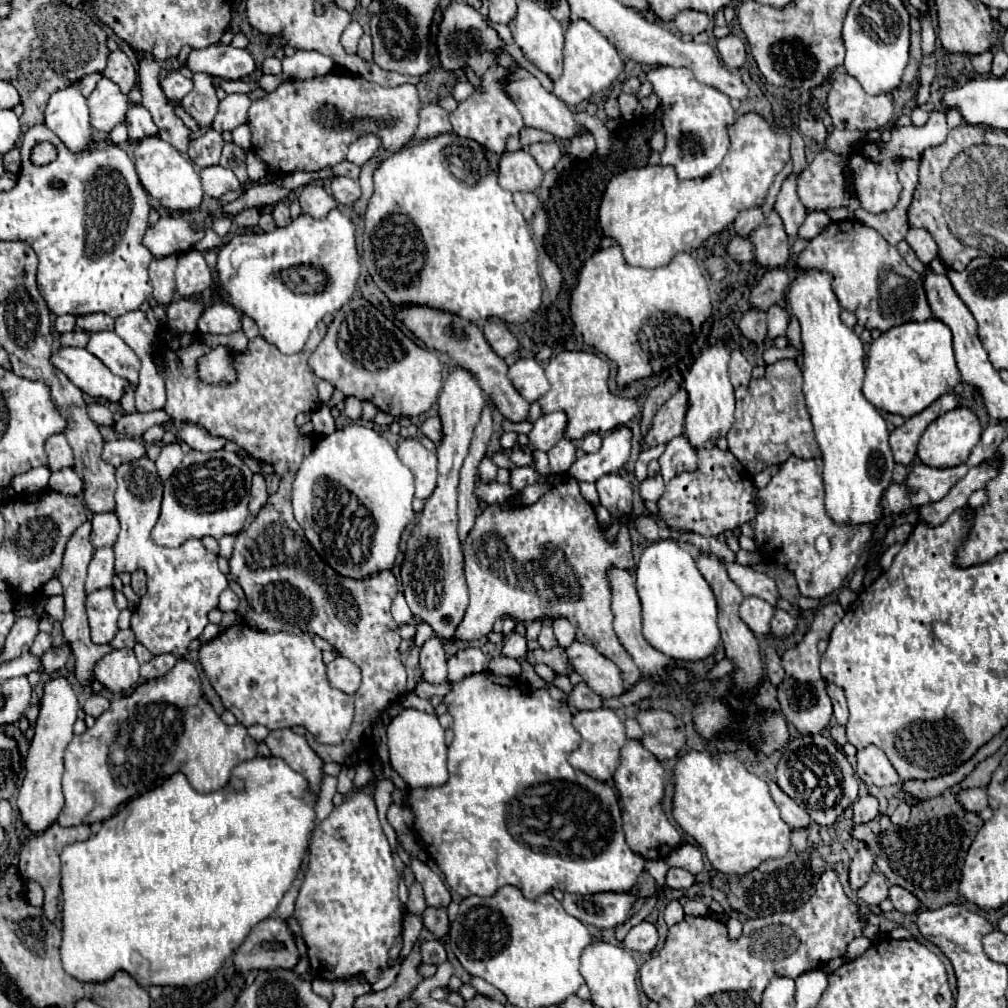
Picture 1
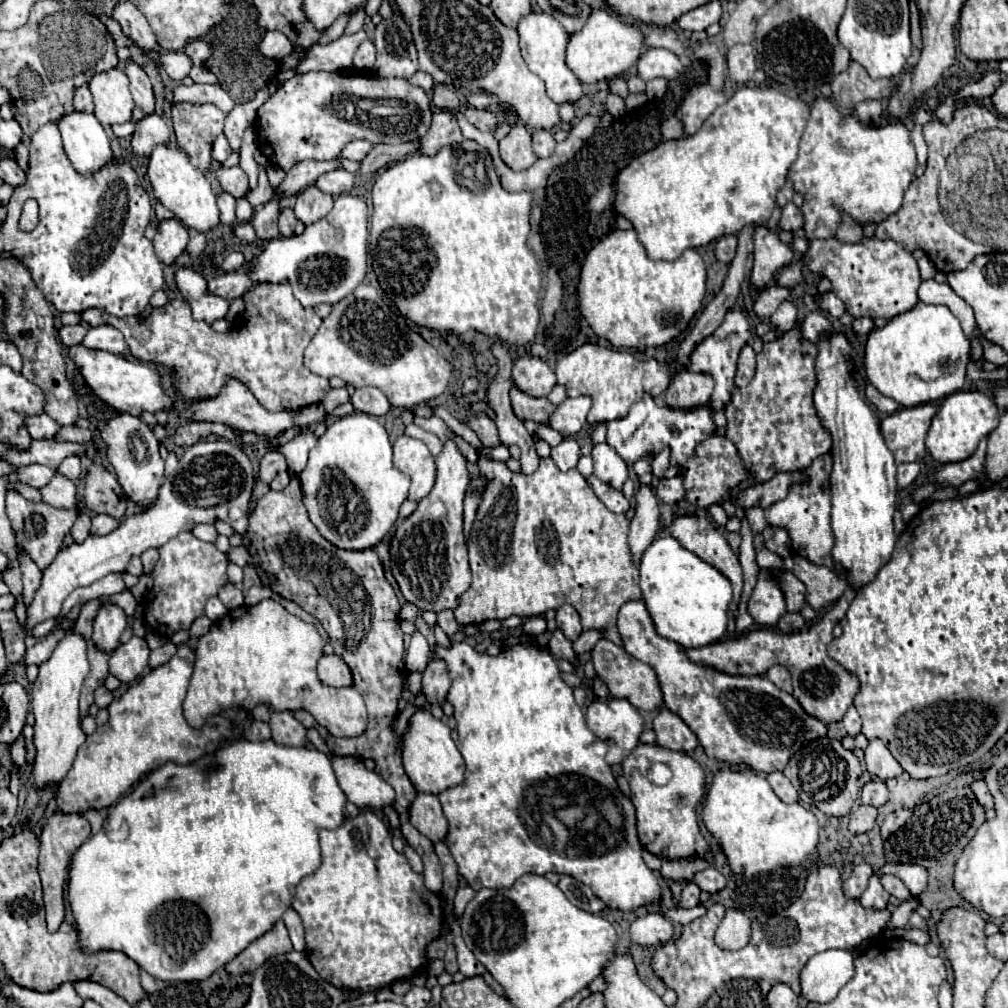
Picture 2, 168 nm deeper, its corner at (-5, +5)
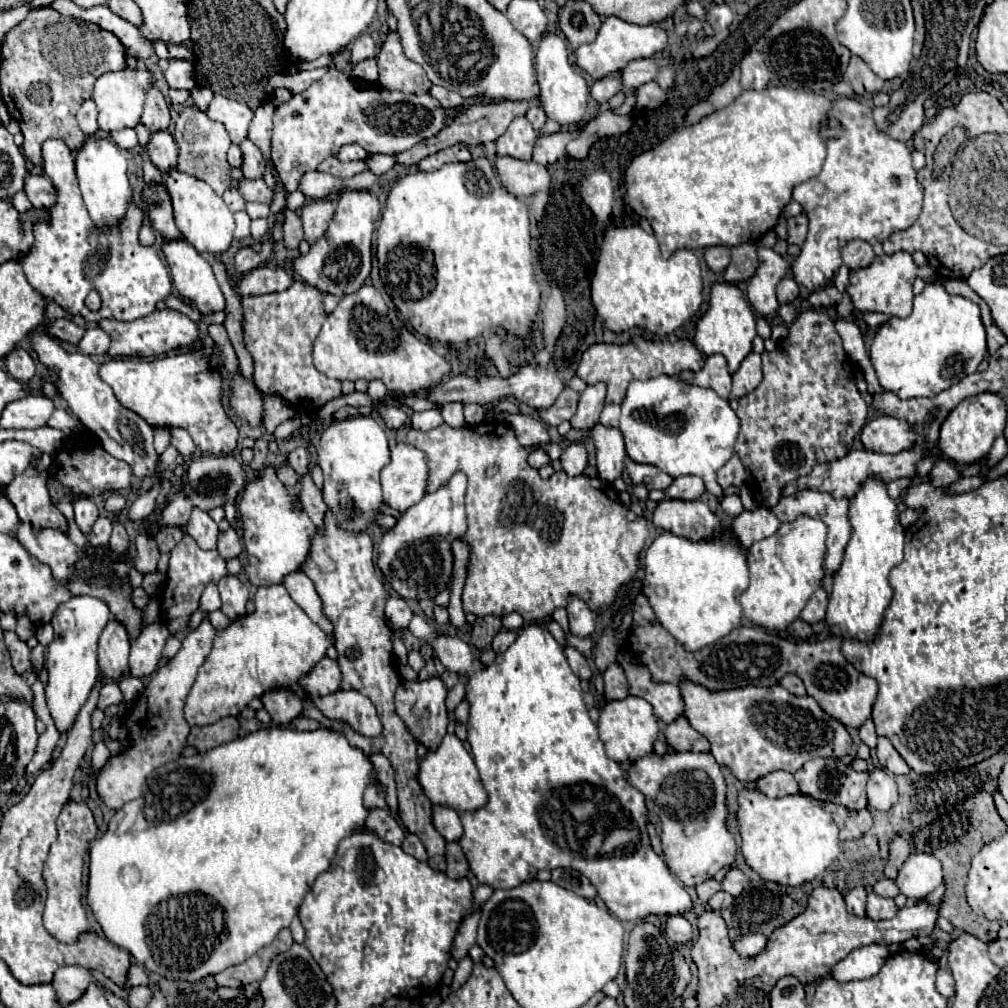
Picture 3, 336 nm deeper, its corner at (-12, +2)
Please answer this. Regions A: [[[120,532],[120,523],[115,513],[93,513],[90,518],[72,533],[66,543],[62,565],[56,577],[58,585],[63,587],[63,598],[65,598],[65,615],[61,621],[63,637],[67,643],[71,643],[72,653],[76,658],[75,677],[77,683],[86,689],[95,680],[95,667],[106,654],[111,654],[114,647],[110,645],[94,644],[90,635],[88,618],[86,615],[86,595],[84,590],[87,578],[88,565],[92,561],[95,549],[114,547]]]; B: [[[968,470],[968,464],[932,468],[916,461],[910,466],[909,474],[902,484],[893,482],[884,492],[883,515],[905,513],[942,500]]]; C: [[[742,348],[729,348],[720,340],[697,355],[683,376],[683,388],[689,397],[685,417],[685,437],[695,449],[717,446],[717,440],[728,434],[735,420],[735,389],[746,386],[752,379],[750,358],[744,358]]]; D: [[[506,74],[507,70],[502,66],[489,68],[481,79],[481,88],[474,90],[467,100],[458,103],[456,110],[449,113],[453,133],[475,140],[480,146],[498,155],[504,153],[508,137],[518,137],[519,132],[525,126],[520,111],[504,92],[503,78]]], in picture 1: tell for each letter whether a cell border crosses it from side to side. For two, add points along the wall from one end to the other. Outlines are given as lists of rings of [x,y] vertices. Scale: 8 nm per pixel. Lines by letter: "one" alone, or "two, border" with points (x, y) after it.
A: two, border (89, 518), (89, 542), (95, 548)
B: one
C: two, border (731, 350), (728, 362), (728, 377), (734, 389)
D: one

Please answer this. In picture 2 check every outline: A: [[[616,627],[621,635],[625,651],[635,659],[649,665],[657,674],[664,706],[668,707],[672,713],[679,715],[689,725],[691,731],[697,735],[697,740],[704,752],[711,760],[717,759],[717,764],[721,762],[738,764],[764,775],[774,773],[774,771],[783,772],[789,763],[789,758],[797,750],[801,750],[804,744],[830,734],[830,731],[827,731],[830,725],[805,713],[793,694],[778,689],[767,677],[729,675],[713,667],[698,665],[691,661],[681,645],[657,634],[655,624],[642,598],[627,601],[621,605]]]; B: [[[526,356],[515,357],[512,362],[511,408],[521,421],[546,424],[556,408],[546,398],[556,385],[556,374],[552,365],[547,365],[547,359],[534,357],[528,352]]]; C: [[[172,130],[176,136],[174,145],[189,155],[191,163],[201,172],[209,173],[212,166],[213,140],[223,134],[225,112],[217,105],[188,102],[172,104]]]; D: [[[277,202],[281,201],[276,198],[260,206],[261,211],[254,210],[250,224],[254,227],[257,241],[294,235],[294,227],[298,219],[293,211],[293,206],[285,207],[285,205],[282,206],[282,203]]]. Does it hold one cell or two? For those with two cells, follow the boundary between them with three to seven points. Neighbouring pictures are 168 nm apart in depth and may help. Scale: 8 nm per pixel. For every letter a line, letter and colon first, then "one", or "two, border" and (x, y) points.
A: one
B: two, border (514, 385), (531, 396), (543, 396), (545, 398)
C: one
D: two, border (281, 205), (277, 217), (277, 230), (280, 235)

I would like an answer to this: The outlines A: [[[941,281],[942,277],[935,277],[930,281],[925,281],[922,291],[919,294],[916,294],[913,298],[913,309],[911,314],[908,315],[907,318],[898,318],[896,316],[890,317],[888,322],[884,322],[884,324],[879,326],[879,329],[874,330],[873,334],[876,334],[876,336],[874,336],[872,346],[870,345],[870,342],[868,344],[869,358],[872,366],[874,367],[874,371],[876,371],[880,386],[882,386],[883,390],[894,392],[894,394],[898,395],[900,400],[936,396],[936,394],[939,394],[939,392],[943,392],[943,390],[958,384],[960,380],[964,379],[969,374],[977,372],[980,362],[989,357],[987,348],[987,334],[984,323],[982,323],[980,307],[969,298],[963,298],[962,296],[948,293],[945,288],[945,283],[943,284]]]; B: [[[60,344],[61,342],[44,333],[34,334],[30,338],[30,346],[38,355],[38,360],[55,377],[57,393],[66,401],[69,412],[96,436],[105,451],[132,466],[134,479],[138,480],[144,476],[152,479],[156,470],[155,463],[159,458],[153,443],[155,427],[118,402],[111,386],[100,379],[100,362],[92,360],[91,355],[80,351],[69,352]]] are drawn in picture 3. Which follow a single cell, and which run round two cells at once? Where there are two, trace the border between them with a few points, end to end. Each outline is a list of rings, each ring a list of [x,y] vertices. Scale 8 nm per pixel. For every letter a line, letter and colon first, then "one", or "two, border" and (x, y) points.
A: one
B: one

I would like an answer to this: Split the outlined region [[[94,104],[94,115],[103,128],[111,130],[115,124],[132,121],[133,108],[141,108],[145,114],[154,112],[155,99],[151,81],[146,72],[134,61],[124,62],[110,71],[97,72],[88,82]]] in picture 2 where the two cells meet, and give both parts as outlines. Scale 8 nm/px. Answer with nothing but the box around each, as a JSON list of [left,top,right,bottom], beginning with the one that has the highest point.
[[122,61,155,114],[88,67,136,128]]

